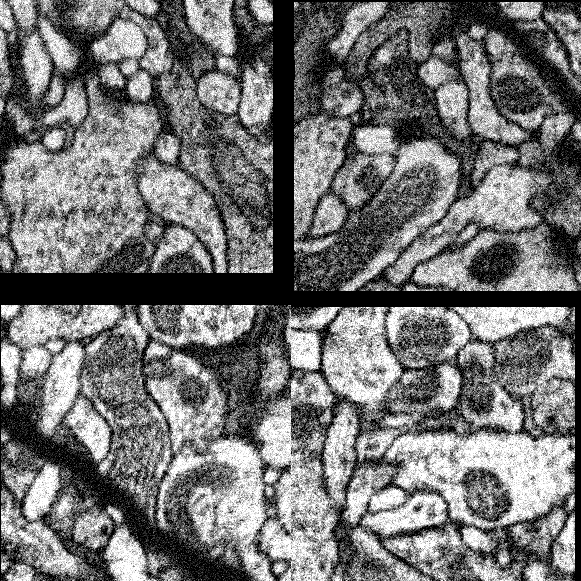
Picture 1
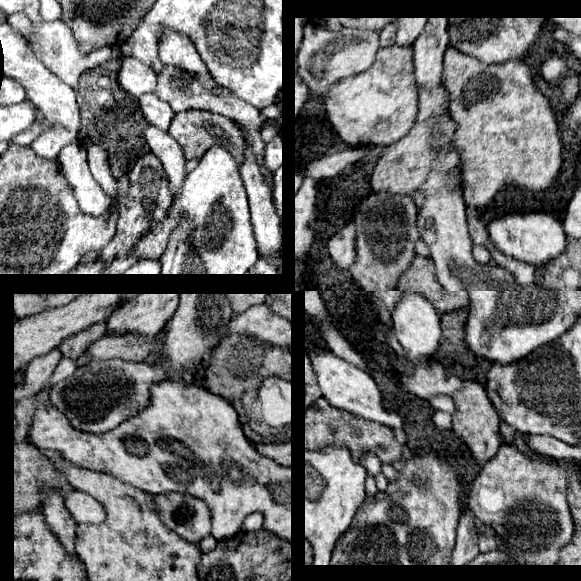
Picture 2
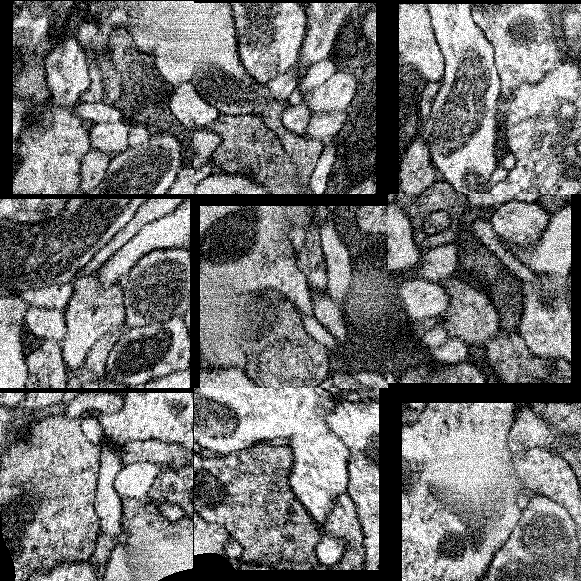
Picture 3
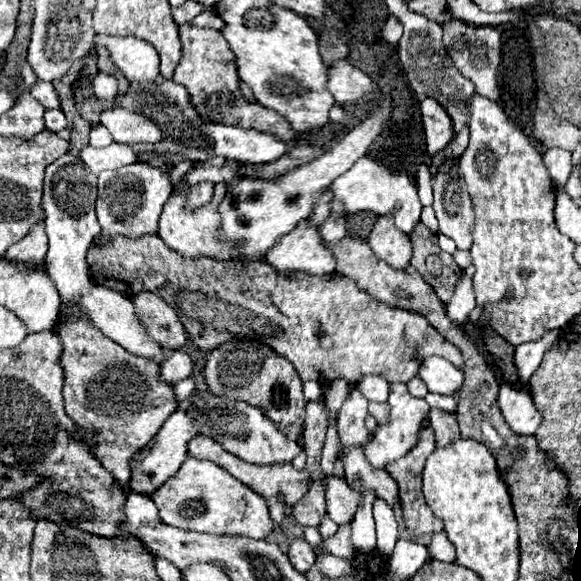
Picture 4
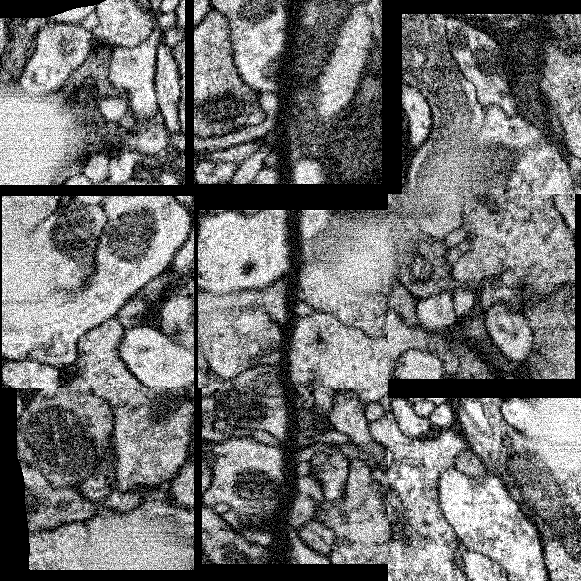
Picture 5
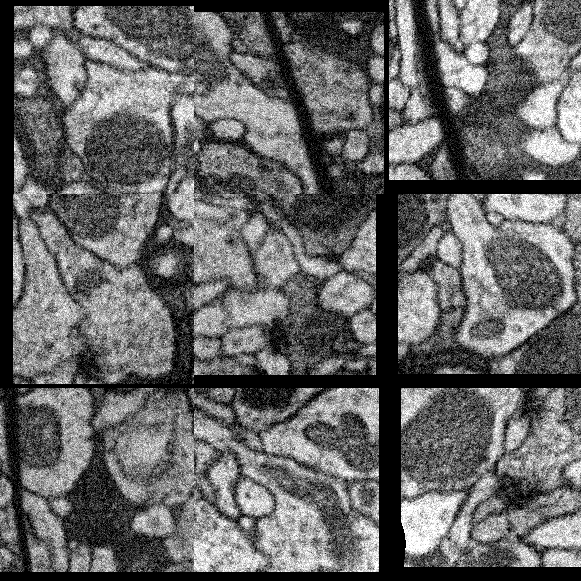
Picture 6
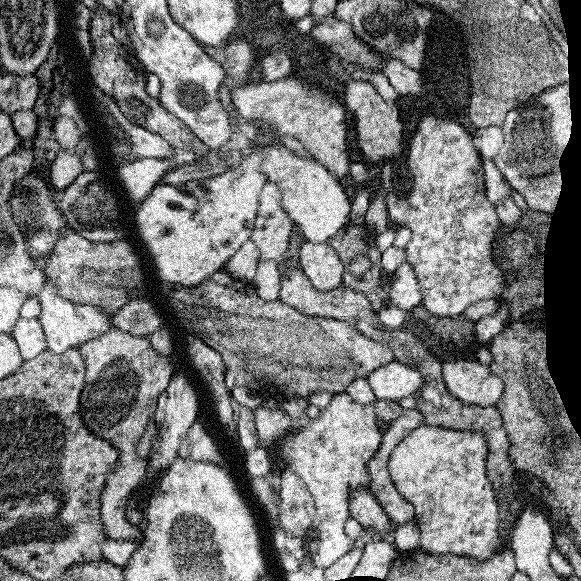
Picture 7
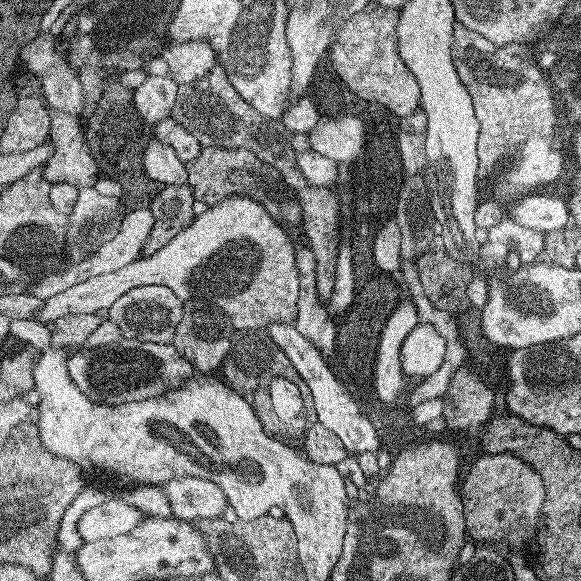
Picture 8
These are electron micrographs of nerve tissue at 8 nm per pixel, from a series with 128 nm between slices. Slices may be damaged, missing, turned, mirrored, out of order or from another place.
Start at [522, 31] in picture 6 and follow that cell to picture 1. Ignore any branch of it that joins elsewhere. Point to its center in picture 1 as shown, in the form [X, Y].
[92, 530]

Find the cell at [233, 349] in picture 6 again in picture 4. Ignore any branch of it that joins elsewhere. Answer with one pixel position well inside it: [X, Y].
[32, 250]

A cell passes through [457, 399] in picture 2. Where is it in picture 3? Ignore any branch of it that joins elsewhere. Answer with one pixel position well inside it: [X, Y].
[472, 317]

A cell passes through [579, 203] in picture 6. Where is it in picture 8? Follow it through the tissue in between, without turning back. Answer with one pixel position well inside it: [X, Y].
[561, 245]

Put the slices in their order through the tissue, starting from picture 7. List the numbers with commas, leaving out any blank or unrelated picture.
7, 4, 5, 1, 3, 8, 2, 6

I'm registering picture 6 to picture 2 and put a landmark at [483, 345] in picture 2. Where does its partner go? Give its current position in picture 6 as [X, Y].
[492, 329]

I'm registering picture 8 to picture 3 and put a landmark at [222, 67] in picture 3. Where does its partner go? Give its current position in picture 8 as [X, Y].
[220, 94]

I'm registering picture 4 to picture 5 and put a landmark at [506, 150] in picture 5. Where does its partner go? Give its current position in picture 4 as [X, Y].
[503, 148]

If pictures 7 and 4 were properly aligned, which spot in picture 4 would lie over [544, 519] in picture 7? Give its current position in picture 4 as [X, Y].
[566, 555]

